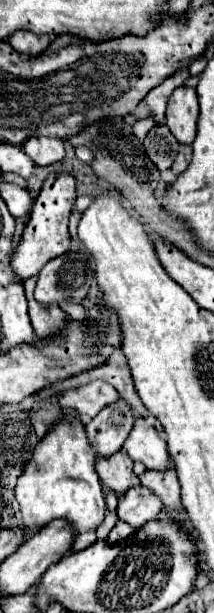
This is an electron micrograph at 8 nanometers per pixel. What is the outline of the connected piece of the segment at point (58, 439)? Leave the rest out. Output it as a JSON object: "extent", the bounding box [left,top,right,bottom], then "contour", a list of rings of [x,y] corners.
{"extent":[16,418,106,536],"contour":[[[68,418],[68,422],[60,422],[60,426],[56,426],[48,438],[40,440],[24,474],[18,478],[16,500],[20,504],[22,524],[26,530],[40,530],[52,520],[62,518],[70,522],[74,534],[80,536],[102,524],[106,504],[82,422]]]}

